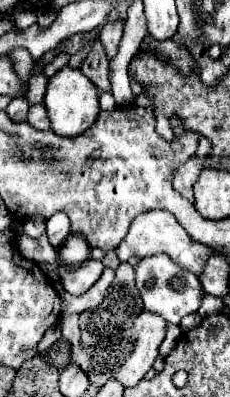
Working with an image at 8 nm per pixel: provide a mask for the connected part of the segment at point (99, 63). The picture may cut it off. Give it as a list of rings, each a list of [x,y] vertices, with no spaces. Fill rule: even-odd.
[[[93,38],[93,48],[87,56],[87,60],[81,66],[81,72],[87,74],[87,78],[101,90],[101,92],[111,92],[111,82],[109,82],[109,58],[97,38]]]

